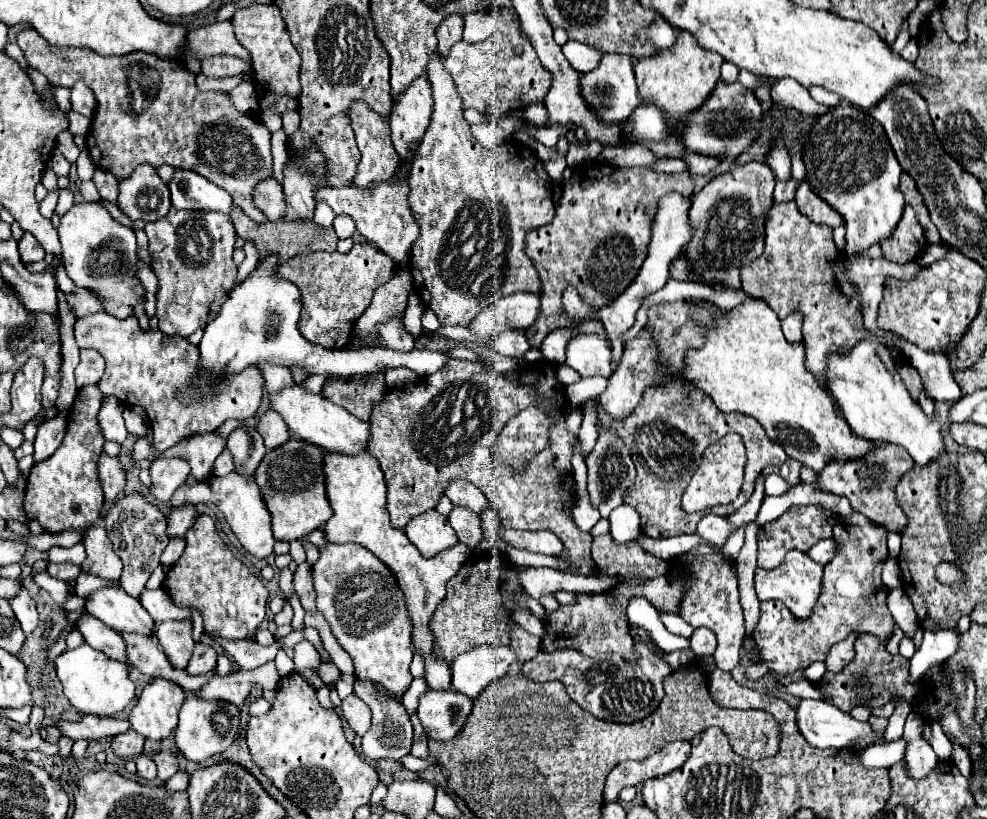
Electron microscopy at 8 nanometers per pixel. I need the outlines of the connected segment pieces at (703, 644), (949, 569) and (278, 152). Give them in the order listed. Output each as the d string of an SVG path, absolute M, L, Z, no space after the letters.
M697 627L695 633L691 635L691 651L697 655L697 657L703 657L703 655L713 655L715 653L715 647L717 647L717 639L715 639L715 633L711 633L711 629L705 629L705 627Z
M941 561L935 567L935 575L945 585L957 585L957 583L963 583L965 581L963 569L957 563L951 563L951 561Z
M281 128L277 132L272 134L271 137L271 146L272 146L272 156L273 156L273 178L279 183L283 183L283 168L284 164L288 160L288 141L284 133L284 130Z

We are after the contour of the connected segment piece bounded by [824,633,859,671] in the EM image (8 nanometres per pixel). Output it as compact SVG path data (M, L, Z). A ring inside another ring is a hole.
M851 633L847 639L843 639L843 641L839 641L837 645L831 647L831 651L829 651L829 655L827 655L824 661L827 671L841 671L841 667L843 667L847 661L853 659L853 653L855 653L855 651L853 651L853 643L855 643L857 635L859 635L859 633Z

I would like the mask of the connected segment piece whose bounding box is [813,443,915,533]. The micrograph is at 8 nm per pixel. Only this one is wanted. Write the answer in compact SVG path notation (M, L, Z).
M879 443L877 449L871 455L865 455L863 459L855 459L853 463L831 463L823 471L817 473L815 487L827 493L835 493L841 497L847 497L851 501L853 511L863 513L867 519L879 523L881 527L889 531L903 531L903 525L907 525L905 513L895 501L895 485L915 465L915 461L909 457L907 451L899 445Z

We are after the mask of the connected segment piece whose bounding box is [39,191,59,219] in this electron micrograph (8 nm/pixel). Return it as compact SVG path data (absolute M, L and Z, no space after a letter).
M49 191L49 195L41 201L41 215L43 217L51 217L51 213L53 213L53 209L55 209L55 205L57 205L57 197L59 197L59 193L57 191Z

